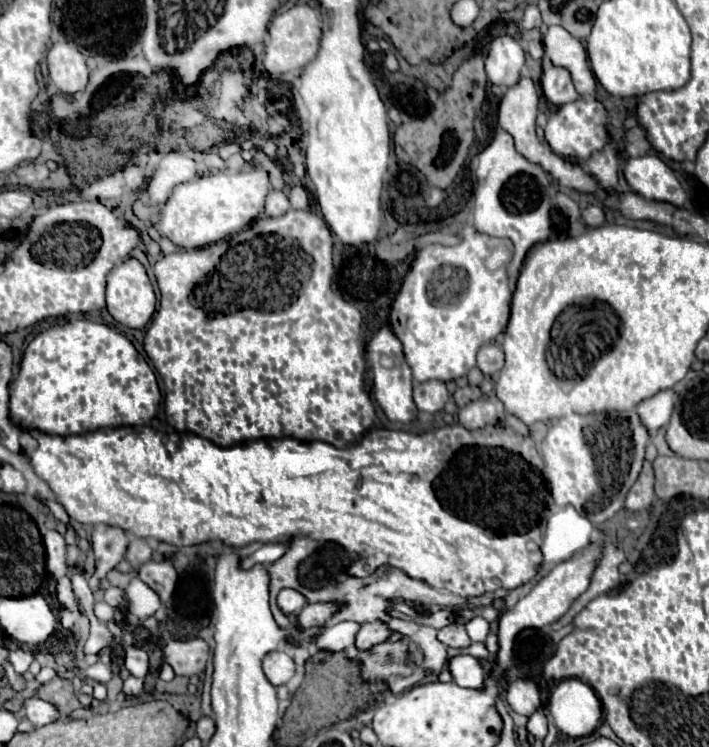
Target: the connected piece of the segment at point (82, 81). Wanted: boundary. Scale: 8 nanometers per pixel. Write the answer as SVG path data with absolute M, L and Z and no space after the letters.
M54 43L48 51L50 79L62 93L76 93L88 83L88 67L84 55L70 43Z

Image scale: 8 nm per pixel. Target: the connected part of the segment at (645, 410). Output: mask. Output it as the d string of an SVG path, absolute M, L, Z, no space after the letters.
M660 391L658 395L642 401L636 407L636 413L642 421L642 425L646 427L648 435L654 437L658 433L658 429L662 429L672 415L672 393L674 391Z

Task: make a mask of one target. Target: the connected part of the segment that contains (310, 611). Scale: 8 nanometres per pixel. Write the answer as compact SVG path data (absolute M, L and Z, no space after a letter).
M310 603L298 613L296 625L302 629L310 629L314 625L324 625L326 621L332 619L332 615L342 607L342 603Z

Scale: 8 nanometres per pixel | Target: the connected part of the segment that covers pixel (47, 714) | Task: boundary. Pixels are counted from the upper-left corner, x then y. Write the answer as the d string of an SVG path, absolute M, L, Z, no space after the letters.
M30 697L24 701L24 711L26 711L26 717L34 723L34 727L40 727L40 725L46 725L50 721L56 721L58 719L58 711L54 705L38 699L38 697Z

